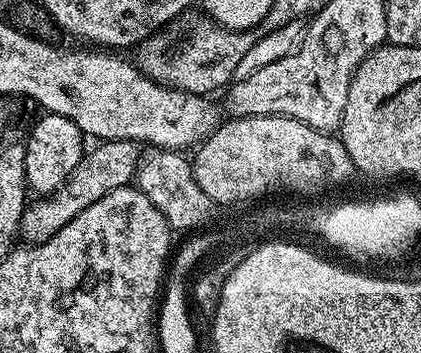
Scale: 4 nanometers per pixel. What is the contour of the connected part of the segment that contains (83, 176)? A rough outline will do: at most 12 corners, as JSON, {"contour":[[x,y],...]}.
{"contour":[[134,139],[84,150],[52,195],[28,202],[18,238],[34,245],[81,209],[128,186],[141,162]]}

